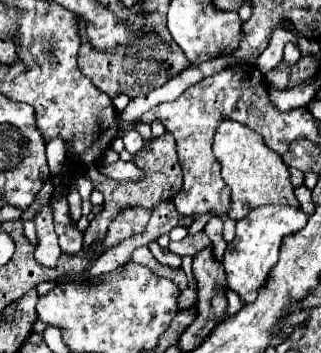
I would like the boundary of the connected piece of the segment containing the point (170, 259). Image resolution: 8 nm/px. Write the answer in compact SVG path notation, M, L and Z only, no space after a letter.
M149 242L147 244L149 248L151 248L151 252L153 252L153 256L157 259L157 261L163 265L167 265L172 268L181 268L182 260L179 258L177 254L173 254L170 251L165 252L157 242Z

